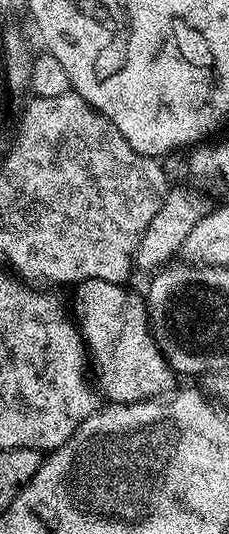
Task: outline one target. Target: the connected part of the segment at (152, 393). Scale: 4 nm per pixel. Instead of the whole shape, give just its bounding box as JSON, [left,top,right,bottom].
[73,280,176,404]

